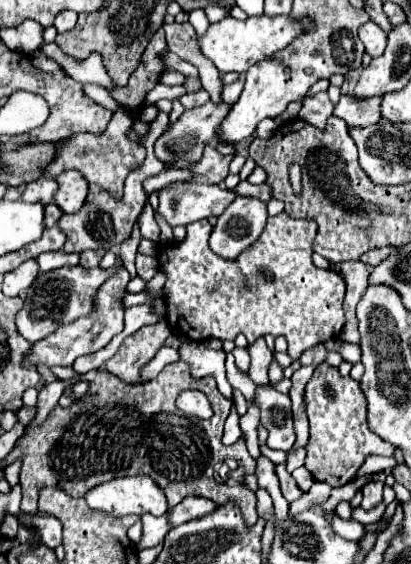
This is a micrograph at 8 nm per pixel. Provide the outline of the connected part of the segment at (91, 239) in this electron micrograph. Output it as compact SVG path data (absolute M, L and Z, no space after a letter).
M159 113L157 119L153 123L149 123L149 133L147 133L147 139L143 141L143 147L147 149L145 163L141 163L137 169L133 169L127 175L125 189L123 189L123 197L121 199L113 199L99 185L89 185L89 195L87 195L83 207L77 213L73 213L73 215L61 215L61 219L57 221L57 225L67 235L67 243L65 243L65 251L67 253L81 253L85 249L93 249L93 251L111 249L115 245L121 245L125 239L129 239L131 229L133 229L133 223L139 217L139 213L143 211L143 203L145 203L145 193L143 193L141 181L147 179L147 177L153 177L159 171L163 171L163 163L155 157L153 145L157 141L157 137L163 133L163 127L167 123L169 123L169 117L165 113Z

